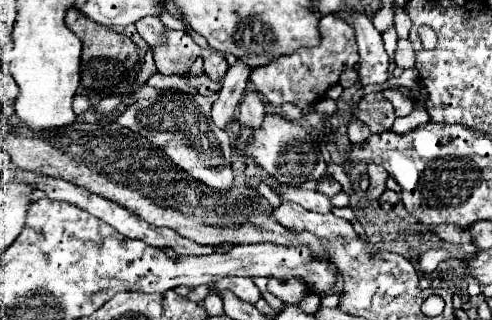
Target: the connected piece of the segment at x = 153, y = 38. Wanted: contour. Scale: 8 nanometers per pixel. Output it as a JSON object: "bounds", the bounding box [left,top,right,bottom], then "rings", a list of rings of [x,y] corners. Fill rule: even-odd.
{"bounds":[135,17,165,49],"rings":[[[157,17],[139,19],[135,23],[135,27],[137,27],[137,33],[149,43],[151,49],[155,49],[155,47],[159,47],[159,45],[165,43],[165,33],[163,33],[165,27],[163,27],[163,23]]]}

